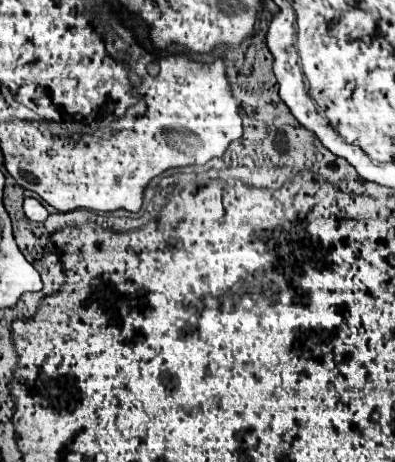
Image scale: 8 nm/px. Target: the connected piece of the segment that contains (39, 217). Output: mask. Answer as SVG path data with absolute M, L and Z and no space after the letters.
M26 197L26 201L24 201L24 213L26 213L26 217L30 221L46 221L46 217L48 217L46 207L38 199L32 199L32 197Z

